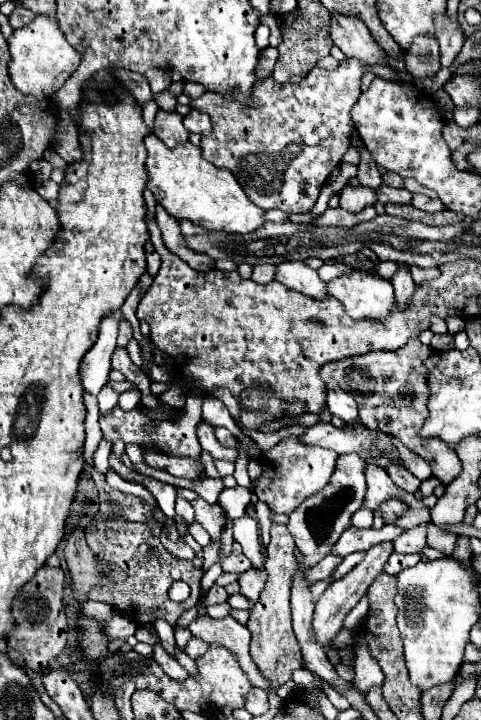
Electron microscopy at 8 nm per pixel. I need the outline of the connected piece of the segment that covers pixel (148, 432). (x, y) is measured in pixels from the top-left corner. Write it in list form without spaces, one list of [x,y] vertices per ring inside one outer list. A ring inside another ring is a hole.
[[[190,390],[186,395],[186,404],[177,421],[162,421],[162,419],[150,419],[142,409],[124,411],[120,407],[114,407],[108,415],[100,417],[100,427],[106,441],[122,439],[126,445],[136,443],[142,449],[156,449],[158,453],[170,455],[170,457],[188,457],[194,461],[200,461],[200,443],[196,441],[196,425],[202,419],[202,403],[205,398],[203,391]]]

